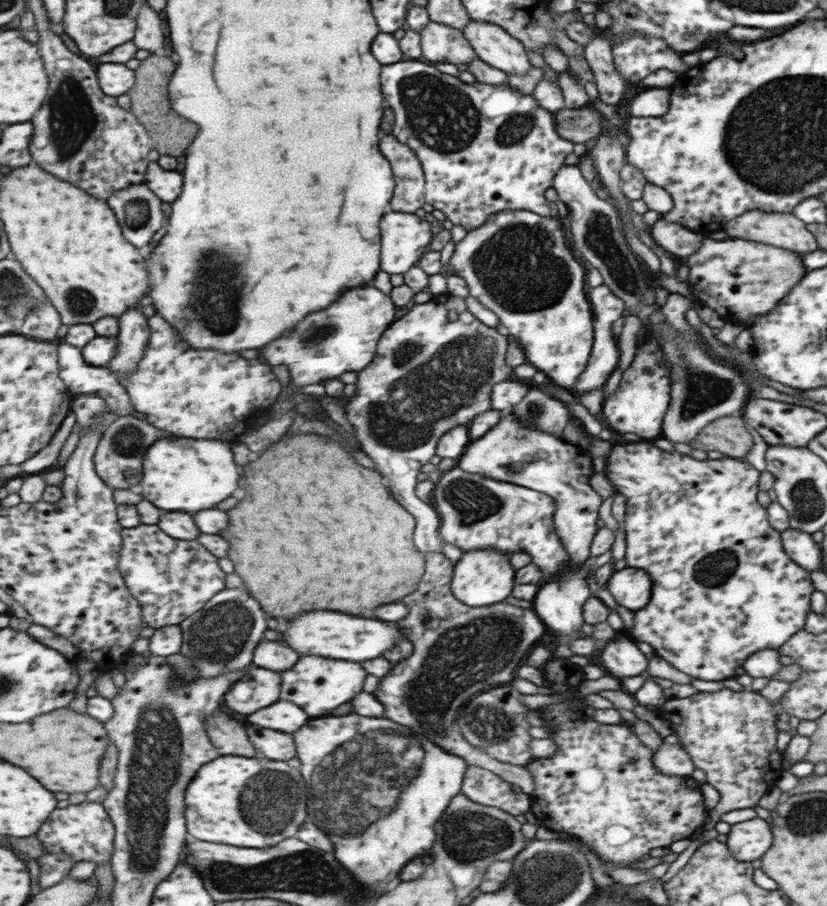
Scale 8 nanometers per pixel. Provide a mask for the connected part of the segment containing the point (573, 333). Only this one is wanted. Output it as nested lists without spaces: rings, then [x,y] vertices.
[[[501,210],[501,212],[496,212],[489,216],[488,220],[479,229],[466,231],[465,236],[455,244],[448,263],[455,270],[455,275],[461,277],[467,283],[468,294],[474,296],[487,310],[491,310],[495,314],[499,324],[505,326],[511,338],[514,338],[519,343],[525,358],[539,372],[543,372],[547,376],[547,383],[561,387],[566,391],[571,391],[573,385],[579,380],[580,374],[583,373],[583,368],[587,368],[593,330],[591,330],[591,310],[589,310],[589,304],[587,304],[585,294],[583,294],[583,268],[579,266],[579,262],[573,260],[573,256],[569,254],[569,250],[565,246],[565,238],[563,238],[559,220],[553,216],[537,216],[530,210]]]

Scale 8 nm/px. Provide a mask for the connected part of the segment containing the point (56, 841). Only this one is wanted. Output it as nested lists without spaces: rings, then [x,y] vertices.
[[[89,800],[77,804],[69,804],[59,808],[53,818],[39,830],[37,834],[42,844],[45,844],[44,853],[67,853],[79,860],[88,860],[98,865],[112,862],[112,856],[116,844],[116,826],[108,813],[108,809],[99,802]]]

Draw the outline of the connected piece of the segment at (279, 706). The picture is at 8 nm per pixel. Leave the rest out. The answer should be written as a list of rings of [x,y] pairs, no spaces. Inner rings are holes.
[[[281,700],[269,708],[251,714],[247,720],[261,728],[271,728],[279,732],[297,732],[309,722],[309,714],[301,706]]]

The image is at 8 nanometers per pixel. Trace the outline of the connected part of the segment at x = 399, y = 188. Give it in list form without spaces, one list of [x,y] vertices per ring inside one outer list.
[[[389,134],[381,138],[381,154],[393,162],[391,170],[395,176],[396,186],[391,200],[391,210],[403,211],[419,210],[424,201],[424,176],[423,167],[417,162],[414,152],[397,142]]]

